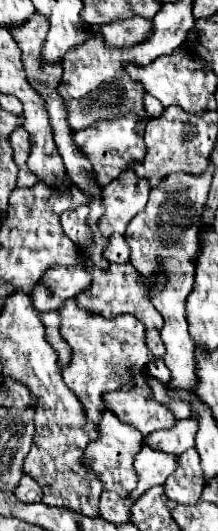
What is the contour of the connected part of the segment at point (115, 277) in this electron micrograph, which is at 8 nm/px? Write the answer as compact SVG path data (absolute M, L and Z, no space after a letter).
M111 263L109 271L99 271L99 269L93 267L93 265L87 265L87 267L91 269L93 285L77 297L79 307L83 307L83 309L87 309L87 311L93 311L93 313L97 313L97 315L105 315L105 317L115 317L115 315L123 315L123 313L135 315L135 317L145 325L149 351L151 351L155 357L163 357L163 355L165 355L165 347L163 347L163 341L161 341L161 335L159 335L159 331L163 329L163 317L161 317L159 311L155 311L155 307L151 305L151 301L149 301L149 297L147 297L147 287L145 287L145 283L141 281L141 277L139 277L139 273L135 271L135 267L131 267L129 263L125 263L125 265Z

